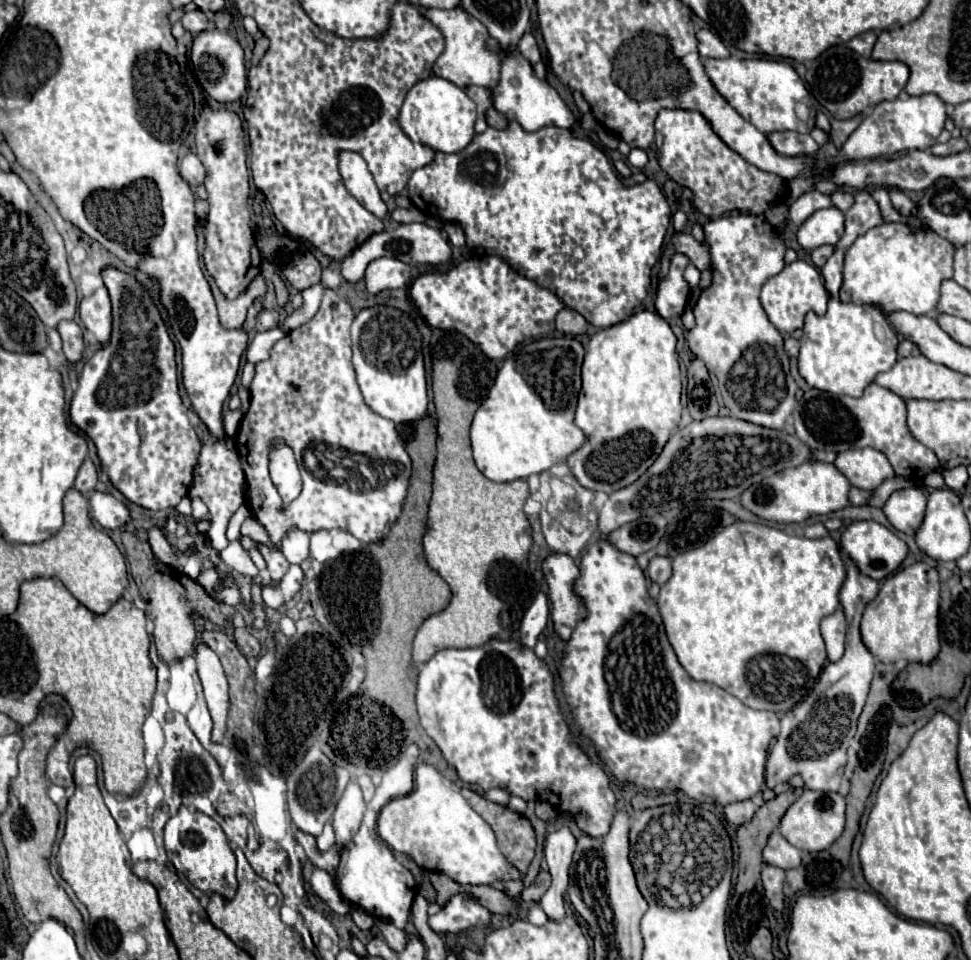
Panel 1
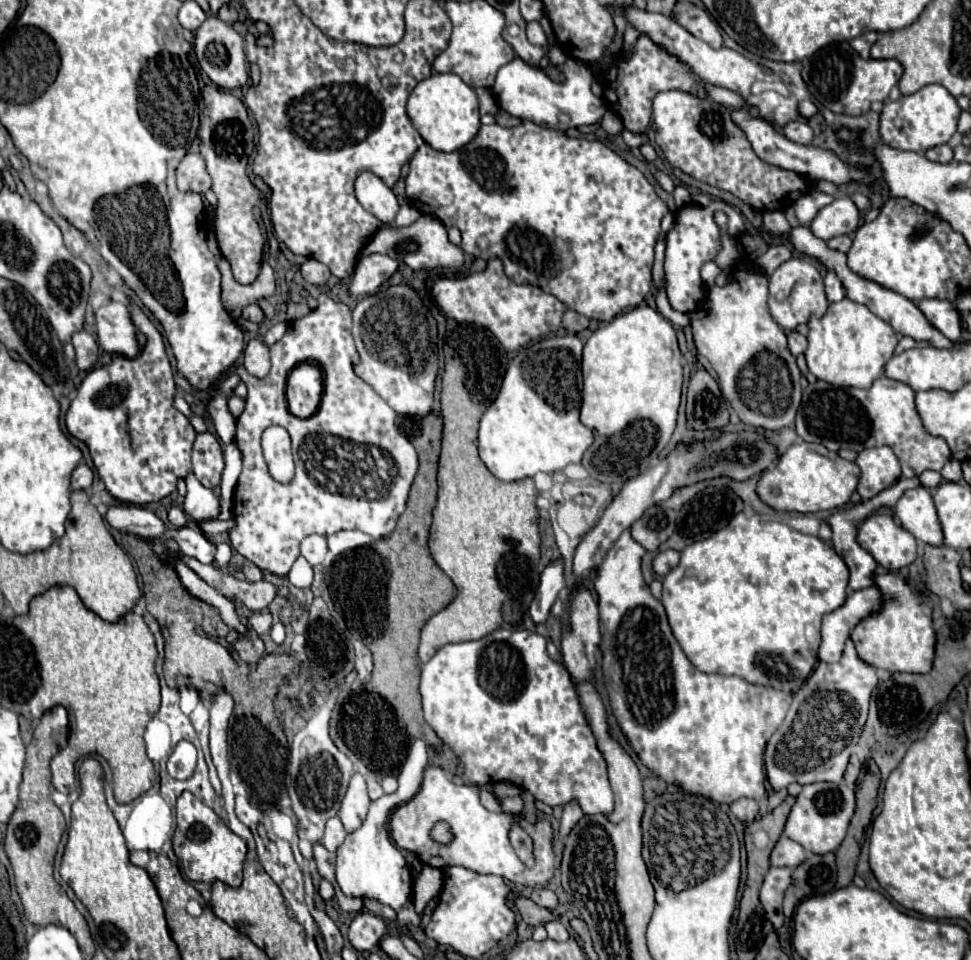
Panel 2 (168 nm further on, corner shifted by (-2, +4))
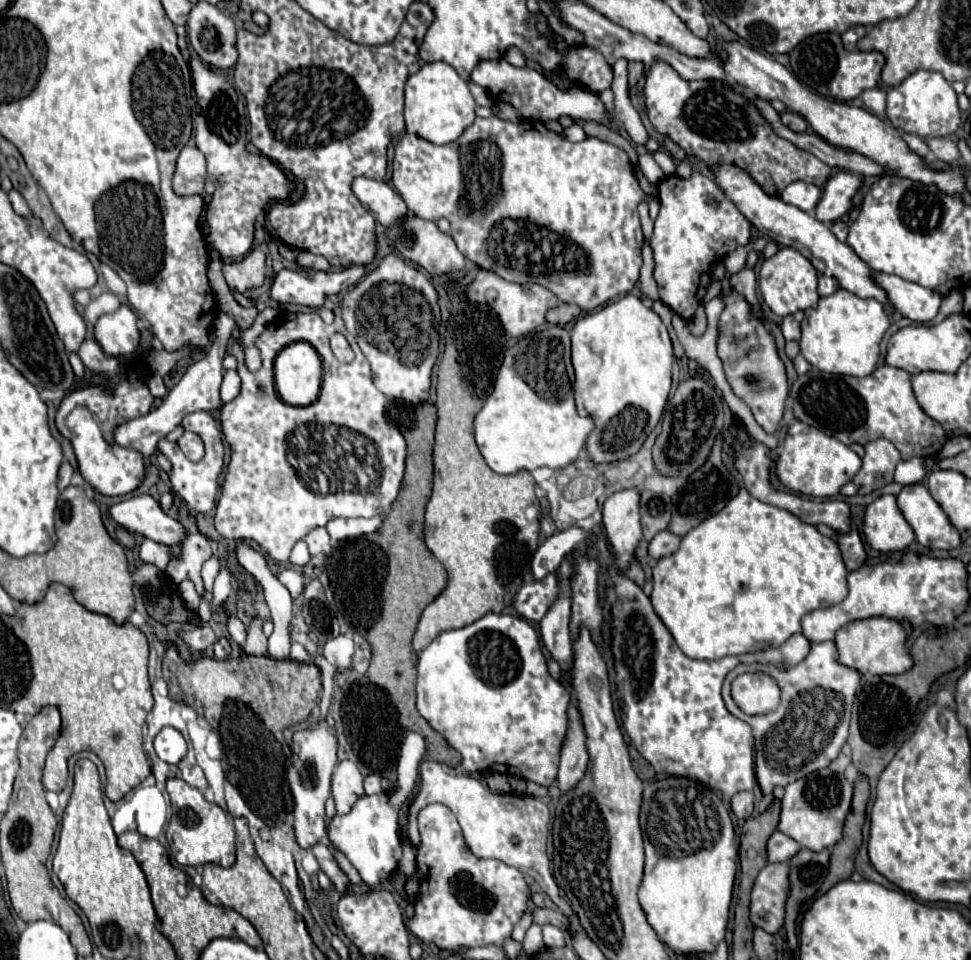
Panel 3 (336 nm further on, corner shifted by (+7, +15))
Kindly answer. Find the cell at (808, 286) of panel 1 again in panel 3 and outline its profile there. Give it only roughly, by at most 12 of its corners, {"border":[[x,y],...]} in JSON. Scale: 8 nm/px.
{"border":[[793,247],[765,259],[759,289],[775,315],[817,305],[817,271]]}

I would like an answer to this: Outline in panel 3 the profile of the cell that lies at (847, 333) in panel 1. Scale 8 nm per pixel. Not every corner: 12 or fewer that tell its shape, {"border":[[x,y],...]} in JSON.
{"border":[[845,289],[805,309],[801,353],[867,377],[889,317]]}

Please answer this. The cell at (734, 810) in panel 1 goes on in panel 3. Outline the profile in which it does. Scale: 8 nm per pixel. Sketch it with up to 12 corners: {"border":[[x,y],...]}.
{"border":[[751,791],[731,799],[737,819],[749,819],[755,803]]}

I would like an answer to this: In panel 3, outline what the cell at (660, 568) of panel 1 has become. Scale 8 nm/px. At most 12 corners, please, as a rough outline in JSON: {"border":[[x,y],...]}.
{"border":[[661,531],[651,539],[649,555],[667,557],[679,549],[679,535]]}

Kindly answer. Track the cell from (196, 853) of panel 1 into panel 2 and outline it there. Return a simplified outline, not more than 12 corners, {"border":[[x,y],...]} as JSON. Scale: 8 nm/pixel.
{"border":[[182,792],[172,838],[196,882],[242,884],[246,844]]}

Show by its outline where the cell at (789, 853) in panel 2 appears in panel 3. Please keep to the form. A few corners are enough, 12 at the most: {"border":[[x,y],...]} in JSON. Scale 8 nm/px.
{"border":[[775,831],[767,843],[769,863],[785,863],[801,849]]}

